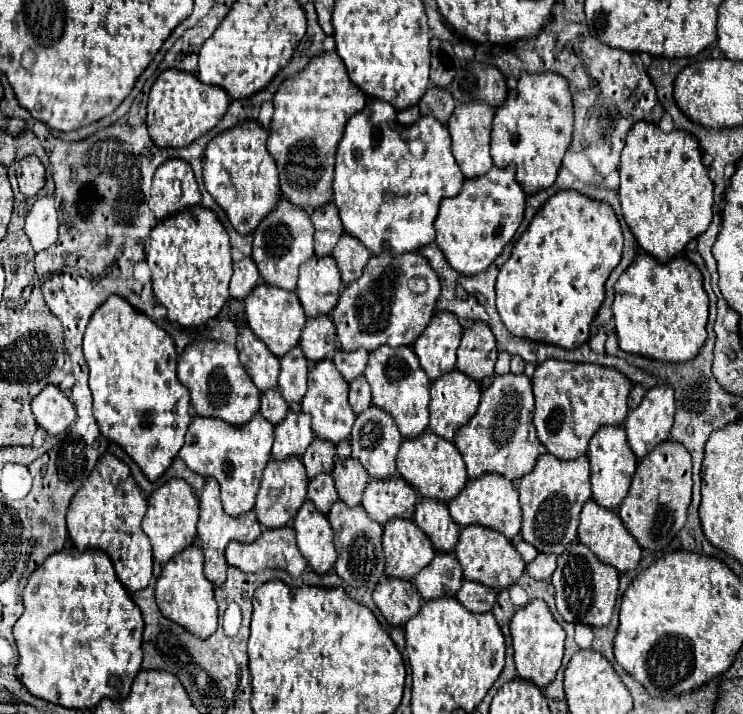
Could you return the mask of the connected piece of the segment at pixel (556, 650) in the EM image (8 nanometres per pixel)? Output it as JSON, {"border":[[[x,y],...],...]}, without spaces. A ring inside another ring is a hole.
{"border":[[[531,599],[521,611],[515,613],[511,621],[511,637],[515,649],[515,667],[521,679],[533,681],[537,687],[545,689],[553,679],[563,659],[565,631],[551,615],[547,603],[543,599]]]}

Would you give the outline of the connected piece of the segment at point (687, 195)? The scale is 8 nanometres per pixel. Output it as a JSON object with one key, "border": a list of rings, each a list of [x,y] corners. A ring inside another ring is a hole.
{"border":[[[637,121],[627,133],[627,145],[621,153],[619,175],[619,199],[623,207],[623,217],[641,249],[653,255],[655,259],[669,261],[671,257],[683,251],[687,241],[701,235],[701,231],[709,227],[709,219],[713,215],[713,181],[709,179],[709,169],[703,165],[699,141],[691,133],[683,129],[673,129],[665,133],[655,123]]]}

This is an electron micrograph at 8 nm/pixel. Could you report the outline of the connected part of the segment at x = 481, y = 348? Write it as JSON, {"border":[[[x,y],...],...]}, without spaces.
{"border":[[[475,321],[463,331],[457,351],[457,369],[481,381],[493,375],[497,353],[497,341],[493,339],[491,327],[487,327],[483,321]]]}

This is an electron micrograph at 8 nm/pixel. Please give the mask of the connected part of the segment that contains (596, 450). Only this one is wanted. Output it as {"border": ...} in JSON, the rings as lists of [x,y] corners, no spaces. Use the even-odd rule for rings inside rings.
{"border":[[[611,425],[611,427],[599,427],[599,431],[593,435],[591,443],[589,443],[589,451],[587,457],[591,461],[591,487],[593,487],[593,499],[607,507],[607,509],[615,509],[623,497],[629,491],[631,479],[635,475],[635,465],[637,465],[637,457],[633,453],[633,449],[627,443],[627,435],[625,429],[621,425]]]}

